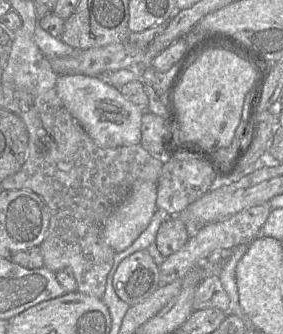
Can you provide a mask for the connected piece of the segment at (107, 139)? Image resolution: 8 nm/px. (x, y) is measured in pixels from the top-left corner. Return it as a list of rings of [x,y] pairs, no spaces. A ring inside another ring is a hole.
[[[60,75],[56,81],[56,92],[69,113],[100,147],[141,144],[141,120],[144,110],[128,101],[120,89],[105,83],[100,77]]]

